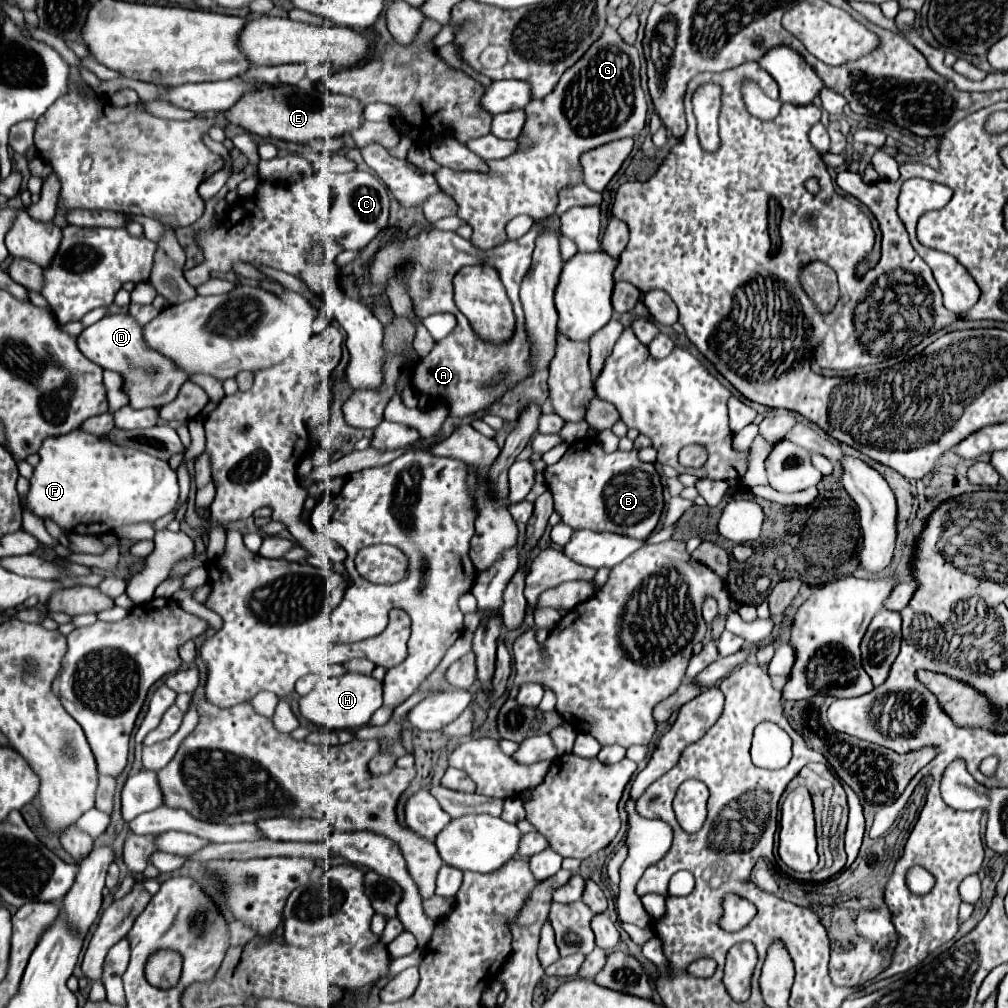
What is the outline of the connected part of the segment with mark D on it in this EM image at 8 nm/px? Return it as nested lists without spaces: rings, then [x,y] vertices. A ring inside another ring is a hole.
[[[111,314],[93,326],[87,326],[79,336],[81,352],[105,370],[113,370],[123,378],[123,392],[129,396],[131,408],[163,408],[173,402],[179,388],[187,382],[187,372],[165,354],[149,348],[143,336],[143,326],[129,314]]]

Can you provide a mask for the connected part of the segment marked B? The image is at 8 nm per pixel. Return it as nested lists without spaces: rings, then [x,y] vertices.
[[[583,438],[575,444],[571,444],[569,450],[565,452],[565,456],[557,464],[547,466],[545,482],[555,498],[555,512],[559,512],[563,522],[569,524],[573,530],[587,528],[587,530],[595,530],[595,532],[615,532],[615,534],[645,540],[657,528],[659,518],[665,508],[663,482],[661,482],[661,474],[657,472],[655,464],[641,462],[635,448],[629,452],[615,450],[615,452],[607,454],[601,448],[601,444],[593,438]]]

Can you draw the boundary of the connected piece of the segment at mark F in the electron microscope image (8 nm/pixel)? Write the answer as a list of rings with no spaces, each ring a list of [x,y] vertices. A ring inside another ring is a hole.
[[[81,428],[47,438],[39,448],[41,462],[35,466],[31,476],[31,488],[27,494],[27,506],[39,518],[51,518],[63,528],[63,532],[73,534],[107,534],[113,528],[135,524],[135,522],[155,522],[157,518],[175,512],[179,506],[179,484],[175,470],[169,468],[167,462],[155,460],[145,452],[139,452],[129,446],[119,446],[103,436],[89,434]]]

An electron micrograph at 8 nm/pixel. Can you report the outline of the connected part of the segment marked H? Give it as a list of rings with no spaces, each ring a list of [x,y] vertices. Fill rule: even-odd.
[[[347,672],[337,678],[317,682],[317,686],[299,700],[299,710],[309,722],[327,726],[331,730],[357,730],[369,722],[373,712],[383,706],[383,682],[373,676]]]

